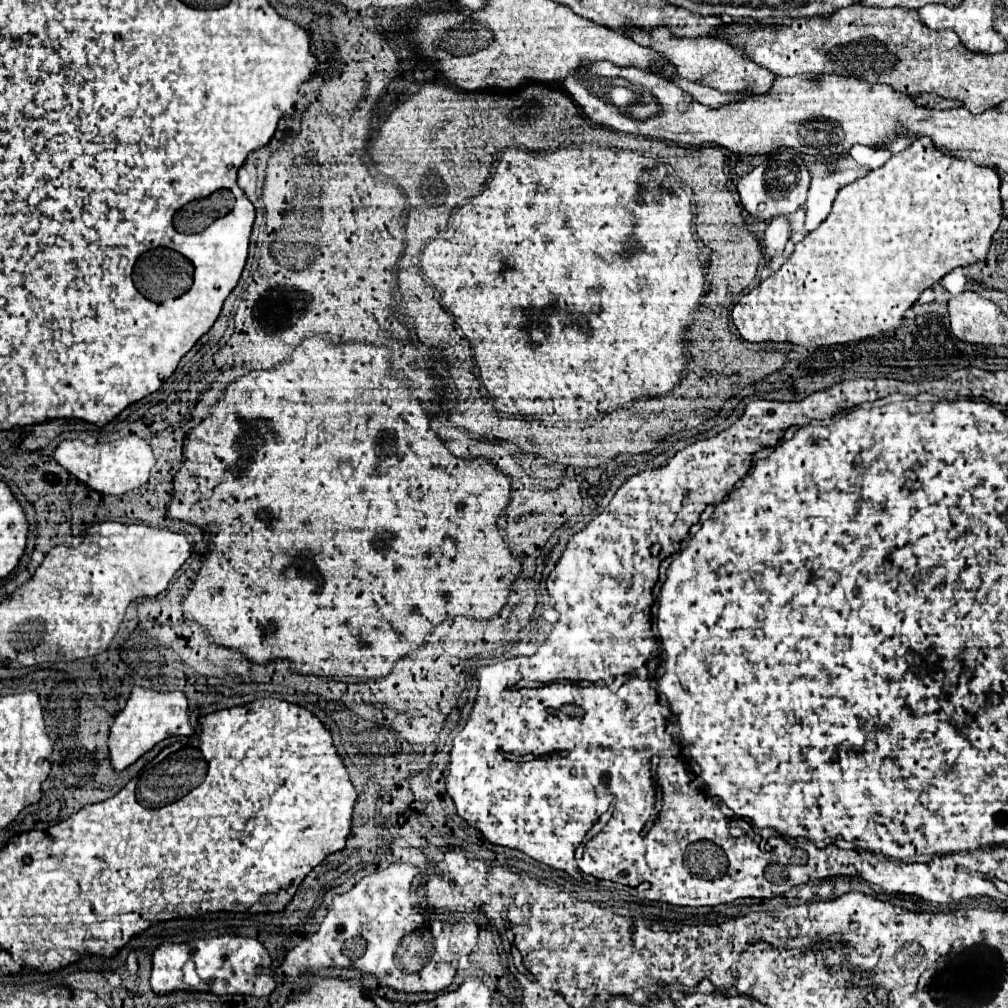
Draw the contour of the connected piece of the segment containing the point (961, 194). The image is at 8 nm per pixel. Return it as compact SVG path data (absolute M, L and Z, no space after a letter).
M916 139L910 143L904 151L892 155L880 169L868 171L862 179L856 179L854 183L842 187L838 191L838 197L832 205L830 215L814 229L810 231L802 241L794 243L794 251L788 257L788 261L774 271L770 277L760 281L756 287L752 287L748 293L742 295L740 303L734 305L732 309L732 321L742 335L742 339L758 343L758 341L790 341L796 345L806 345L806 347L822 347L822 345L836 345L836 343L850 343L850 341L860 341L874 337L884 331L892 331L900 327L904 313L914 305L914 301L920 297L920 293L928 287L932 287L936 281L940 281L946 273L950 273L958 265L970 265L976 261L984 261L988 247L992 243L992 235L1000 225L1002 219L1002 201L1000 201L1000 177L996 167L980 167L974 165L972 161L960 161L956 157L948 157L934 149L930 139Z

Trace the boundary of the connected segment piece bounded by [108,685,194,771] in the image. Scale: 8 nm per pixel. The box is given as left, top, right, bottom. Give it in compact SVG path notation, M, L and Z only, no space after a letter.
M136 685L126 701L126 707L116 715L112 727L110 727L110 759L114 769L126 769L132 765L140 755L144 755L148 749L152 749L156 743L170 735L192 735L192 723L190 723L190 711L188 711L188 699L186 695L174 687L170 691L154 691L150 687Z

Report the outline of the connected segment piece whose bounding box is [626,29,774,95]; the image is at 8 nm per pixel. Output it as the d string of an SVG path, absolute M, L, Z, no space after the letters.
M630 29L626 35L640 45L654 47L660 55L670 59L670 63L674 63L678 75L682 75L690 81L702 79L704 83L710 83L710 87L714 87L718 91L742 91L746 87L752 87L752 95L762 95L762 93L770 91L770 87L772 87L772 81L774 81L772 71L766 71L766 69L758 67L756 63L750 63L750 59L742 59L740 51L734 51L726 41L722 41L718 37L712 37L712 35L694 37L694 39L692 37L674 37L674 35L670 35L668 29L656 29L652 33Z

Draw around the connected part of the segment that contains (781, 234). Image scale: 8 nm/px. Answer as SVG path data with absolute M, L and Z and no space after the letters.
M780 215L776 219L772 219L766 227L766 235L764 235L764 253L768 257L774 257L778 253L784 251L788 239L792 233L792 225L790 225L790 217L788 215Z

